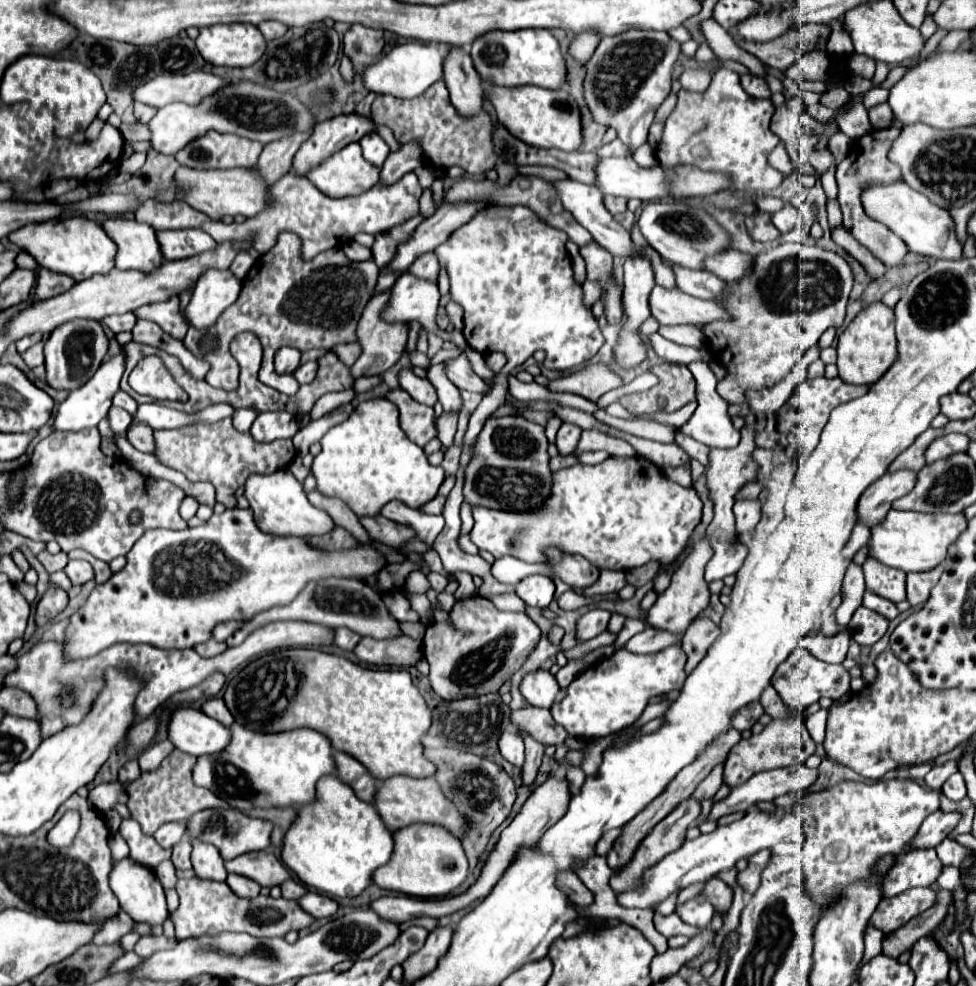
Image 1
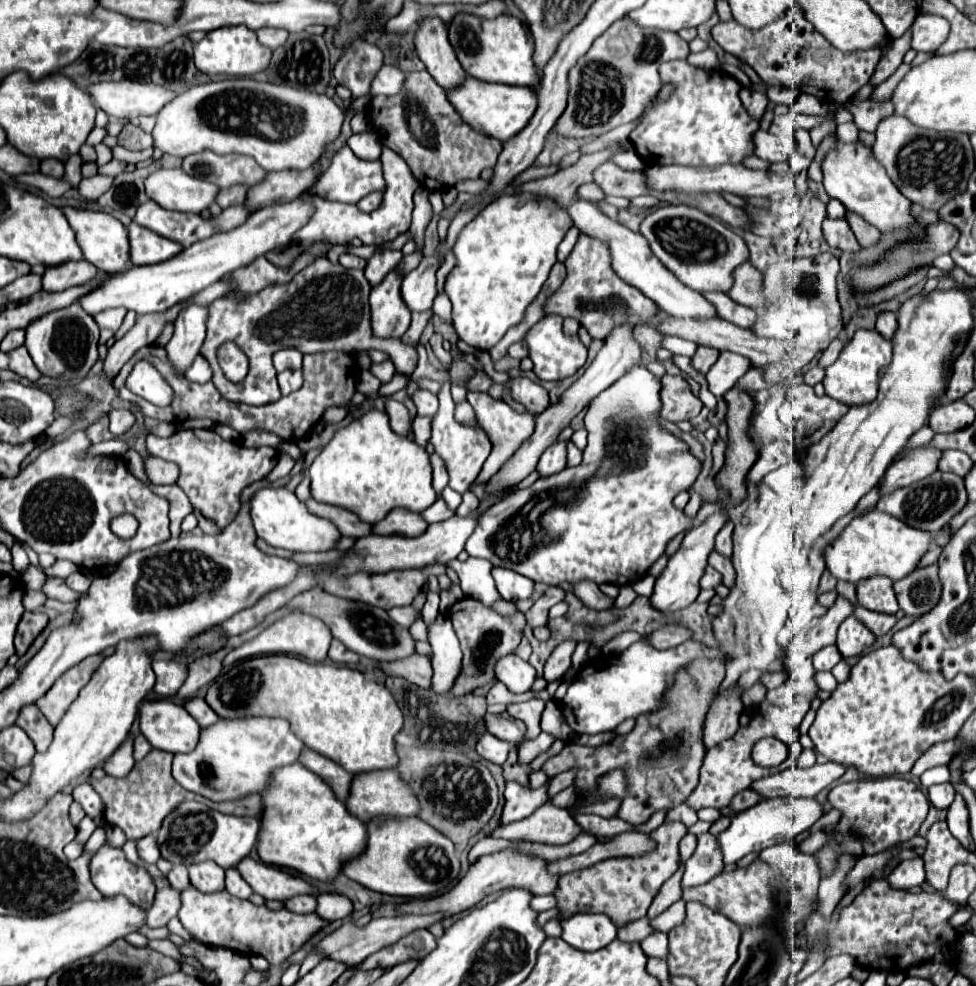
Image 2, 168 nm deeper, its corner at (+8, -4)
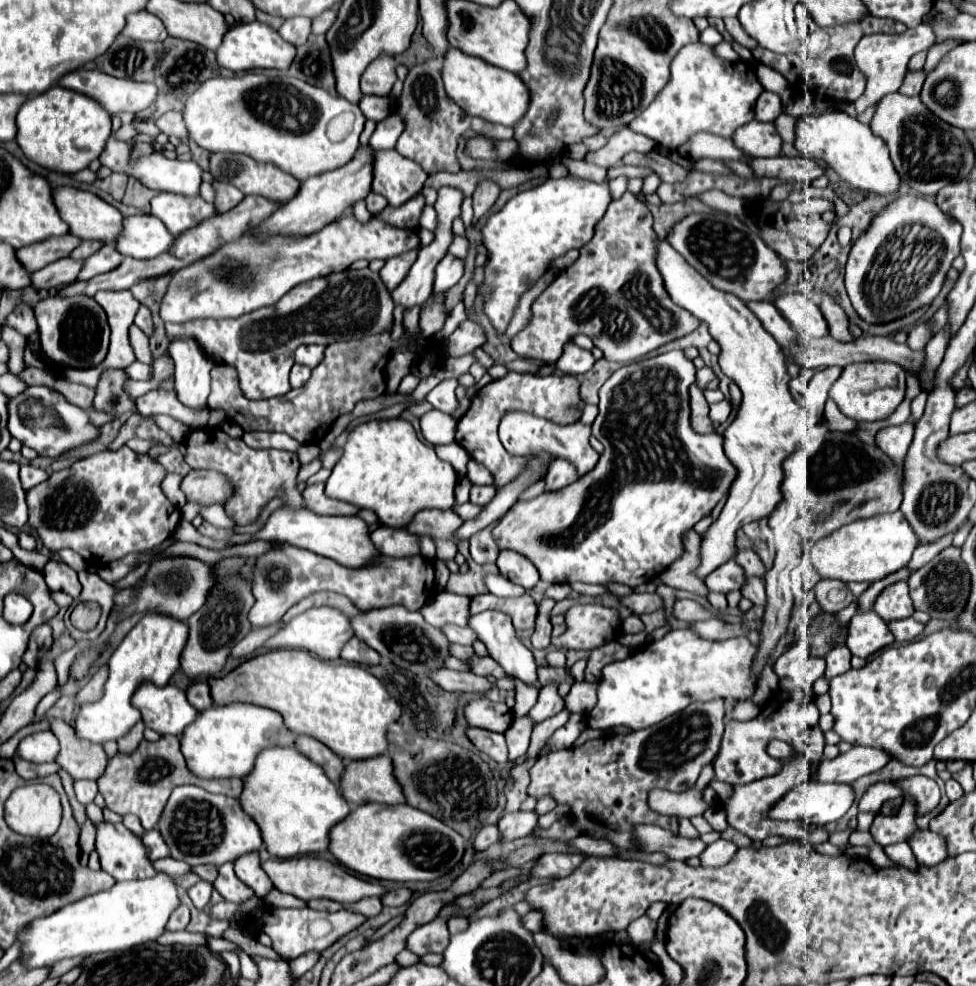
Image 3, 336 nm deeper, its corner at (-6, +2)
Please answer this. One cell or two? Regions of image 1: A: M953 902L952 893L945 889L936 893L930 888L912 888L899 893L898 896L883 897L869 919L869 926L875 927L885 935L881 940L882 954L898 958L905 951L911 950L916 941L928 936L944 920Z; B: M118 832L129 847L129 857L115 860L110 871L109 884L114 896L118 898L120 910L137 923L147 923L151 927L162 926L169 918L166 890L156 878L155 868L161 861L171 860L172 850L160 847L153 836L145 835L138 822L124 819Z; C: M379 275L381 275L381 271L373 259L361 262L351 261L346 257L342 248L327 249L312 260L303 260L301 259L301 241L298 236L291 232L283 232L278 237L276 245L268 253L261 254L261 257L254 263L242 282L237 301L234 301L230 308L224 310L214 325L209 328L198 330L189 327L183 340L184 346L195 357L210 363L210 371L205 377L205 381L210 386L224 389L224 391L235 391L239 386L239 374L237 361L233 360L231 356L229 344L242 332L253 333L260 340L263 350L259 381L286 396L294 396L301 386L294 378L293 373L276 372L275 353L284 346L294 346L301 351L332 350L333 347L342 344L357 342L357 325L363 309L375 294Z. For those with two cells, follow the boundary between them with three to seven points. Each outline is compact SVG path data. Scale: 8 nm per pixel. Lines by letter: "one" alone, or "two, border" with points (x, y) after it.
A: two, border (937, 893), (935, 902), (931, 907), (885, 936)
B: two, border (129, 856), (142, 864), (154, 870)
C: one

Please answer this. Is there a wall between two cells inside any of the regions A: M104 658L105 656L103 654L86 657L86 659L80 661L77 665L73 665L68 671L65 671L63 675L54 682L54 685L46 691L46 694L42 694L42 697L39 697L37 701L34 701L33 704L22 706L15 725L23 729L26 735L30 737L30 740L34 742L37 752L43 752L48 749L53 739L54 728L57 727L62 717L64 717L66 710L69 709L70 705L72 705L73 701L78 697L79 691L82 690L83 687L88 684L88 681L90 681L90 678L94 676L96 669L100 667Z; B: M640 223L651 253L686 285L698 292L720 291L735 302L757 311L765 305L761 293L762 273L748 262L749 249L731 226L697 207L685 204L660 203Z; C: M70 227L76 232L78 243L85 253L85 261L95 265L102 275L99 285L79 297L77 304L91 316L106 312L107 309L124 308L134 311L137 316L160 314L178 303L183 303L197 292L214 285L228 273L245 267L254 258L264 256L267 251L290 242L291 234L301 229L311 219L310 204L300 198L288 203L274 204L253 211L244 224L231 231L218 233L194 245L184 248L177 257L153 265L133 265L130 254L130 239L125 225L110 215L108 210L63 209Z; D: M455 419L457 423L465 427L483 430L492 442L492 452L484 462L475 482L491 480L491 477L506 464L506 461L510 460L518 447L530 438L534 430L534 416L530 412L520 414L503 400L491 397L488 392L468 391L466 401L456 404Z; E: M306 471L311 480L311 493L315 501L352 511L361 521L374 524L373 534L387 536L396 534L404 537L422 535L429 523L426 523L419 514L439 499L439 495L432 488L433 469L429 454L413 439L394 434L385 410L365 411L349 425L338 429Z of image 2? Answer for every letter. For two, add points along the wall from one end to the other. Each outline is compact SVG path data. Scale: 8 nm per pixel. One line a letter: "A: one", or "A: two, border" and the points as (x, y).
A: two, border (32, 704), (42, 716), (53, 728)
B: two, border (747, 262), (741, 262), (730, 273), (731, 281), (727, 292)
C: two, border (131, 263), (122, 272), (102, 276)
D: two, border (465, 401), (473, 409), (478, 424), (482, 429)
E: two, border (419, 513), (403, 507), (395, 507), (374, 524)

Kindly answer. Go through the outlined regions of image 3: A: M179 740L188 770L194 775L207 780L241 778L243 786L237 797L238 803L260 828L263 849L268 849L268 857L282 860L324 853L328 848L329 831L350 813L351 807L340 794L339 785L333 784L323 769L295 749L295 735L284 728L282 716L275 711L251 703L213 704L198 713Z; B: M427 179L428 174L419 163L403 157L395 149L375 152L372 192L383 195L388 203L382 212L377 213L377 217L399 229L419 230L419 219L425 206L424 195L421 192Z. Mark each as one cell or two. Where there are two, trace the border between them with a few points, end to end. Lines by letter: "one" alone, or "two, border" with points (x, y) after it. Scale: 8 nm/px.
A: two, border (292, 746), (277, 744), (265, 746), (255, 756), (252, 768), (241, 778)
B: two, border (420, 191), (400, 206), (388, 205)

